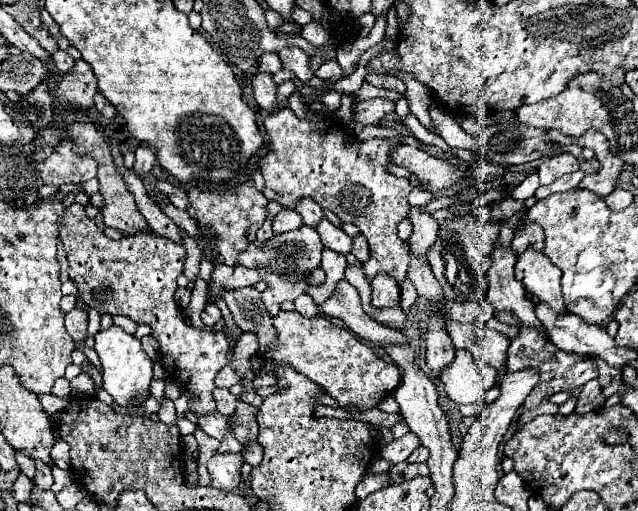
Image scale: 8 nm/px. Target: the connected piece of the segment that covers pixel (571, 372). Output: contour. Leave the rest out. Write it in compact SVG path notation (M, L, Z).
M505 311L497 319L507 323L507 325L519 327L519 335L515 339L511 339L511 345L509 345L509 351L507 351L507 371L515 373L515 371L533 367L541 373L539 385L531 391L531 395L527 397L527 401L521 407L523 411L537 407L539 403L543 403L545 397L549 397L557 391L573 391L575 387L581 387L587 381L597 377L595 363L591 363L591 357L587 357L587 355L569 355L569 353L557 349L549 339L543 339L543 335L539 335L539 331L531 331L531 327L523 327L523 323L519 323L517 319L511 319L511 315L507 315Z

